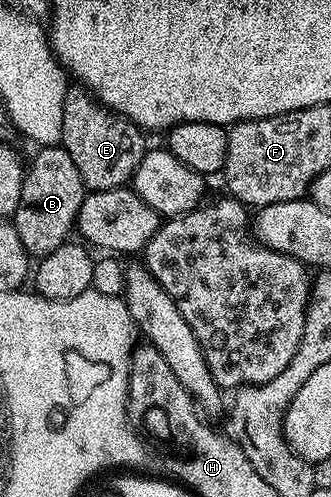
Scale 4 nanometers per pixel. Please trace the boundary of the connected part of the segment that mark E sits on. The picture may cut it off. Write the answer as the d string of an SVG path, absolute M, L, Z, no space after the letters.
M70 88L64 100L64 132L61 146L72 156L87 191L115 190L133 179L140 160L146 155L147 135L135 122L102 105L89 90Z

